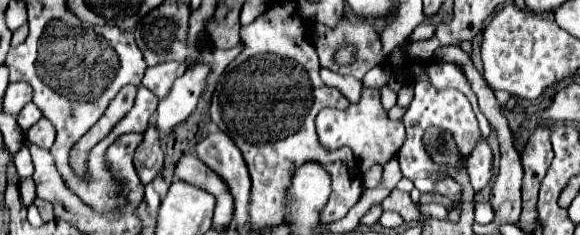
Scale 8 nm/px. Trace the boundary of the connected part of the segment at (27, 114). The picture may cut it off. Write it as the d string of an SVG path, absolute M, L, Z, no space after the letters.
M29 102L29 104L19 112L17 122L19 122L19 126L21 126L23 130L29 130L39 118L41 118L41 112L37 110L37 106L35 106L33 102Z

